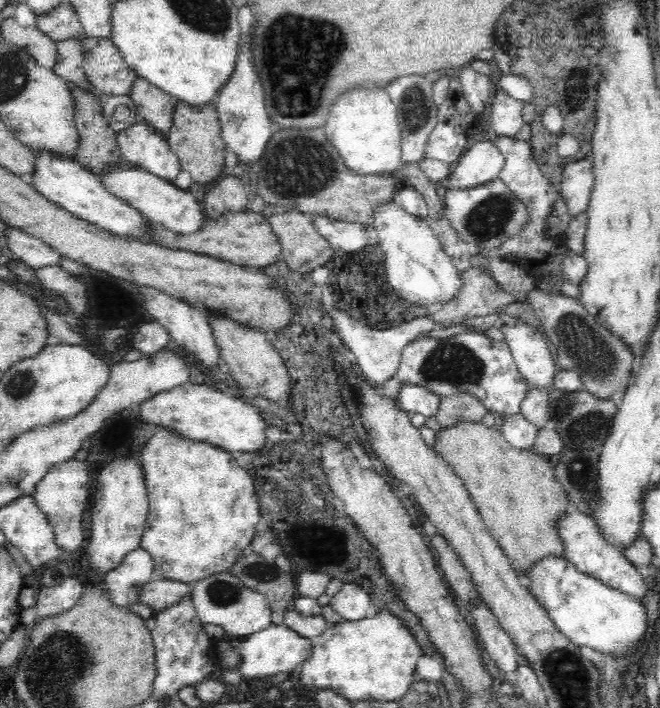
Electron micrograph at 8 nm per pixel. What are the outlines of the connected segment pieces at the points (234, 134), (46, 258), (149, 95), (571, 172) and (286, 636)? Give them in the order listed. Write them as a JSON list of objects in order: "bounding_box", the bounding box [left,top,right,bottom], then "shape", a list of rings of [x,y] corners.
[{"bounding_box":[215,42,273,166],"shape":[[[248,42],[240,44],[236,68],[234,68],[230,80],[222,86],[216,97],[215,105],[225,148],[228,148],[230,153],[236,156],[237,162],[240,164],[257,166],[273,133],[270,127],[271,120],[265,107],[264,90],[259,76],[254,72],[250,56],[248,56]]]},{"bounding_box":[5,225,65,268],"shape":[[[8,225],[5,236],[10,251],[14,252],[16,258],[28,265],[29,268],[54,266],[65,260],[62,254],[58,253],[52,246],[17,228]]]},{"bounding_box":[129,77,174,137],"shape":[[[138,77],[129,97],[135,104],[136,114],[143,122],[166,137],[174,124],[174,100],[161,88]]]},{"bounding_box":[558,156,595,220],"shape":[[[590,156],[572,161],[565,167],[562,180],[558,184],[559,196],[570,220],[574,216],[586,214],[590,196],[595,184]]]},{"bounding_box":[234,623,311,679],"shape":[[[272,623],[268,628],[256,634],[234,641],[234,651],[240,657],[238,671],[242,678],[268,679],[280,672],[290,672],[300,668],[311,653],[311,642],[298,636],[292,629],[282,624]]]}]

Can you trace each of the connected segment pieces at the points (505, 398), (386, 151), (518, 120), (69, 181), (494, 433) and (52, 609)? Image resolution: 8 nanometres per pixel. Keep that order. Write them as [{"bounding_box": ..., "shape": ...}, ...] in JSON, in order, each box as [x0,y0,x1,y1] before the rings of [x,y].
[{"bounding_box":[397,334,529,420],"shape":[[[454,334],[450,338],[418,338],[408,343],[401,354],[397,371],[398,382],[429,390],[439,397],[450,398],[458,394],[473,396],[486,410],[500,420],[521,412],[522,400],[529,385],[523,379],[513,360],[506,341],[494,342],[482,334]]]},{"bounding_box":[326,90,401,176],"shape":[[[352,90],[340,96],[332,108],[326,130],[328,140],[340,152],[346,168],[360,176],[391,176],[399,168],[401,157],[401,128],[397,108],[387,90]]]},{"bounding_box":[489,86,525,137],"shape":[[[500,86],[496,88],[494,94],[493,103],[489,108],[491,111],[489,126],[498,136],[514,137],[525,124],[522,117],[524,103],[506,94]]]},{"bounding_box":[31,152,154,243],"shape":[[[40,152],[36,155],[36,174],[31,179],[34,188],[38,189],[49,201],[54,201],[70,214],[100,228],[127,238],[154,243],[154,227],[142,212],[130,206],[102,185],[102,179],[86,170],[74,158],[59,157],[51,152]]]},{"bounding_box":[434,423,569,581],"shape":[[[483,423],[458,424],[454,428],[444,428],[436,432],[434,450],[442,457],[452,472],[464,483],[471,501],[475,504],[485,527],[492,535],[494,542],[504,551],[514,571],[524,581],[540,560],[553,556],[565,558],[566,545],[560,536],[558,520],[568,514],[569,500],[564,487],[557,479],[554,468],[550,466],[547,458],[532,452],[518,452],[514,450],[502,434],[495,427],[486,428]]]},{"bounding_box":[20,578,85,630],"shape":[[[66,578],[62,584],[38,590],[40,594],[36,596],[36,604],[20,612],[21,624],[28,630],[32,630],[32,626],[46,618],[66,614],[82,597],[82,590],[84,591],[85,588],[76,578]]]}]

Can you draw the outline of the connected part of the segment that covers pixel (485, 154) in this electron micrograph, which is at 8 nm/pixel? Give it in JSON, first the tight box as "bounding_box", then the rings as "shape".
{"bounding_box":[446,141,503,190],"shape":[[[490,141],[474,143],[458,160],[456,168],[447,176],[446,190],[468,190],[498,177],[503,156]]]}

